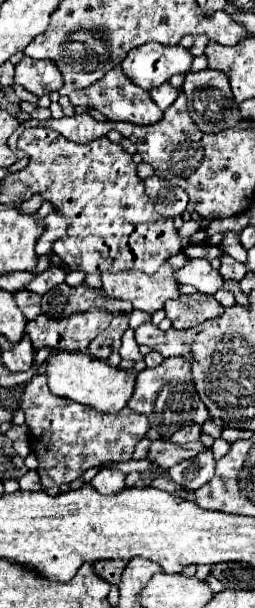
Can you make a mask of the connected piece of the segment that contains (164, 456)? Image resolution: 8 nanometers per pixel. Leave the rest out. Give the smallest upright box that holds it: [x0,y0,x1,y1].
[147,440,205,468]

